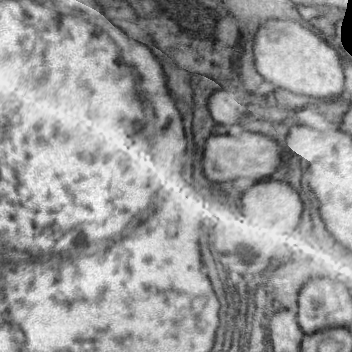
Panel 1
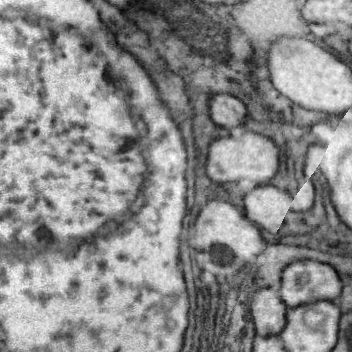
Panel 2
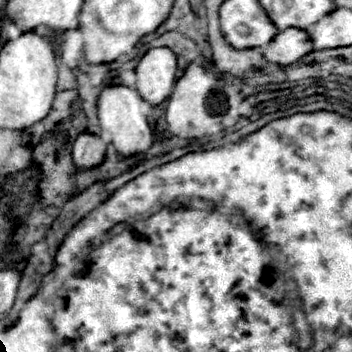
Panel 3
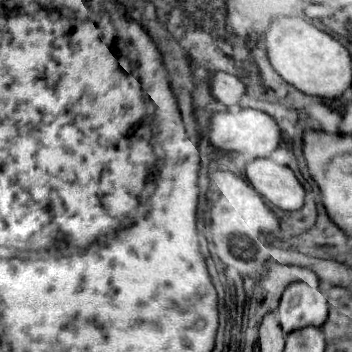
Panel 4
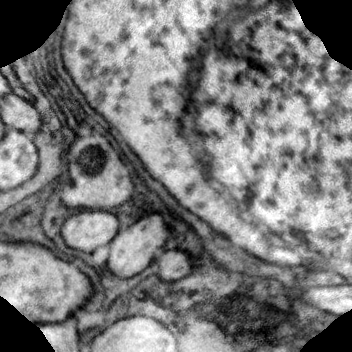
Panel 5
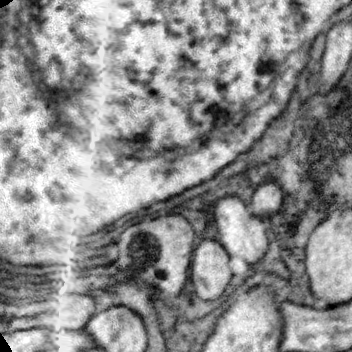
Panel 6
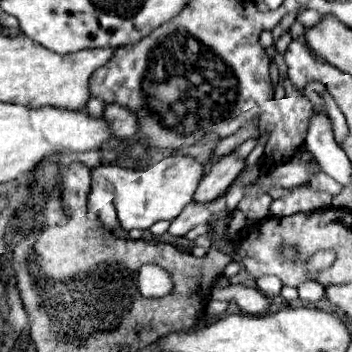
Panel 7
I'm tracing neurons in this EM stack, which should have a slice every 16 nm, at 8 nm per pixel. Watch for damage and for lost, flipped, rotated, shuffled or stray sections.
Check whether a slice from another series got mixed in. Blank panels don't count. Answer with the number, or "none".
7

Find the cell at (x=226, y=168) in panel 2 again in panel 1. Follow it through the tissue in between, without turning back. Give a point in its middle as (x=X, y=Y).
(x=249, y=155)

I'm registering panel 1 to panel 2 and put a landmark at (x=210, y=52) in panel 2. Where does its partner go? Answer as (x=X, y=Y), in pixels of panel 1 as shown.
(x=199, y=35)

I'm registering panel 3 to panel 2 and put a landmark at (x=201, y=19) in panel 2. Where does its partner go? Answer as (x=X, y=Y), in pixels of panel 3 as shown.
(x=5, y=202)

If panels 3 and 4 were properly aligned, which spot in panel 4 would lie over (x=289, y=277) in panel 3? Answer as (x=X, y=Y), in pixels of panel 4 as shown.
(x=50, y=254)

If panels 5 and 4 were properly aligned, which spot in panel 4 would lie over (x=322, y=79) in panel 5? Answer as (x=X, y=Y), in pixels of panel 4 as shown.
(x=9, y=160)

